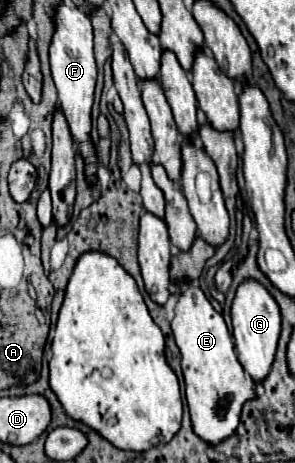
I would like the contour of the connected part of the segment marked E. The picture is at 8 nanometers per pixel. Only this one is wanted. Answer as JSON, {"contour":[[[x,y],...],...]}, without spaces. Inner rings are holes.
{"contour":[[[186,285],[182,289],[182,295],[176,303],[176,315],[172,319],[172,333],[182,353],[182,375],[186,385],[186,401],[190,407],[192,429],[208,445],[218,445],[218,441],[226,441],[226,437],[234,435],[240,423],[242,405],[248,399],[256,397],[254,383],[250,377],[246,377],[236,357],[234,341],[228,333],[224,317],[214,311],[200,287]],[[224,399],[230,399],[230,403],[224,413],[218,413],[218,403]]]}

